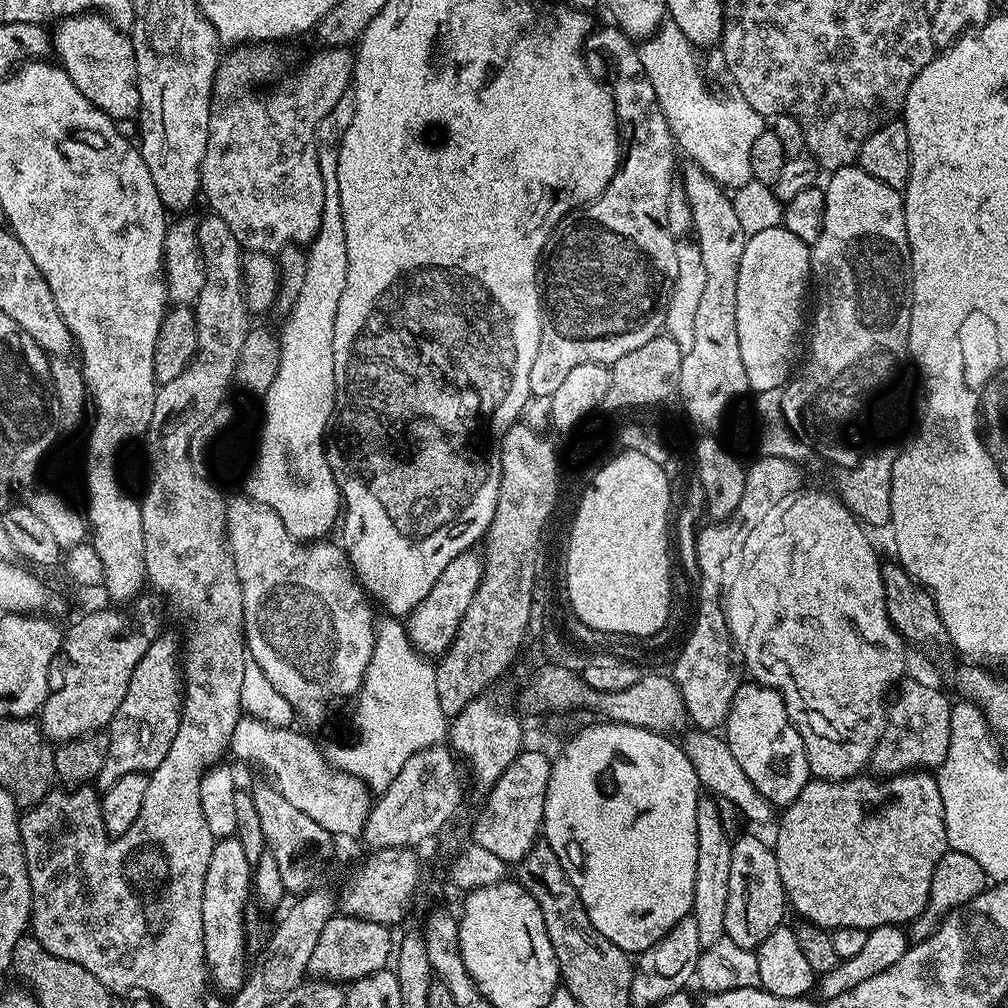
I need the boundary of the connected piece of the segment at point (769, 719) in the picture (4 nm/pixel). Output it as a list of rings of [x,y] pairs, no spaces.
[[[755,682],[740,685],[729,710],[726,739],[730,754],[734,754],[746,778],[750,778],[750,782],[758,786],[758,794],[777,809],[787,808],[798,794],[802,794],[810,779],[808,755],[798,730],[788,716],[784,699],[774,689]]]

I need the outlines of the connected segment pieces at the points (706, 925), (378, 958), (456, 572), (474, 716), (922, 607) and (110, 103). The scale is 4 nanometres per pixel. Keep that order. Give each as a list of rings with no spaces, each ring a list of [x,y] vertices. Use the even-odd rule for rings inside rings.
[[[712,798],[698,802],[698,870],[694,870],[694,902],[690,913],[698,922],[698,938],[701,945],[718,942],[724,935],[726,922],[726,898],[730,894],[730,850],[733,837],[728,836],[720,821],[721,805]]]
[[[335,914],[318,936],[318,944],[310,955],[308,972],[313,977],[333,982],[351,982],[383,972],[394,956],[394,940],[392,944],[392,936],[388,932],[391,932],[389,925],[363,920],[360,916]]]
[[[466,550],[455,556],[450,562],[450,566],[446,566],[446,570],[442,570],[442,574],[438,574],[438,578],[434,582],[434,586],[430,586],[426,598],[422,598],[420,605],[413,608],[406,617],[408,641],[425,658],[443,656],[444,651],[454,642],[454,638],[458,634],[458,626],[462,622],[466,610],[470,610],[470,602],[474,602],[474,594],[478,590],[485,570],[485,561],[479,555],[476,557],[474,553],[475,551]]]
[[[484,694],[477,696],[450,720],[450,748],[464,764],[466,762],[472,767],[472,780],[480,788],[492,788],[499,782],[500,775],[522,751],[526,733],[526,728],[520,725],[521,717],[515,711],[512,713],[488,698]]]
[[[894,560],[885,561],[881,565],[883,590],[886,592],[887,616],[892,619],[892,625],[904,637],[909,645],[912,644],[940,672],[951,673],[957,667],[958,659],[952,654],[954,645],[942,618],[930,603],[929,595],[917,586],[913,577]]]
[[[93,11],[65,16],[55,28],[50,36],[55,59],[80,93],[117,122],[131,116],[133,119],[140,110],[140,91],[131,35],[125,29],[117,28],[107,16]]]

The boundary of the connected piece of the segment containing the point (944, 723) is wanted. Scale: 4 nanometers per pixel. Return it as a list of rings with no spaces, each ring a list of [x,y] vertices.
[[[920,680],[903,681],[903,688],[899,692],[896,701],[889,703],[886,708],[886,732],[900,749],[897,752],[877,751],[874,756],[874,768],[884,774],[899,774],[905,770],[912,770],[919,766],[924,770],[939,769],[940,764],[946,758],[946,750],[950,750],[950,714],[952,713],[953,701],[947,700],[936,688],[923,684]]]

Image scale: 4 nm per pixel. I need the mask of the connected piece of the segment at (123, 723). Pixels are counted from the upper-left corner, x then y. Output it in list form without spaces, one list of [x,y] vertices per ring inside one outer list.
[[[172,632],[157,635],[152,645],[142,654],[142,662],[134,666],[130,682],[126,686],[126,698],[116,711],[116,717],[106,729],[109,748],[106,750],[105,762],[95,777],[95,783],[101,789],[114,786],[118,778],[125,774],[142,772],[150,774],[166,758],[170,742],[180,725],[180,705],[182,703],[182,668],[178,657],[182,644]]]

